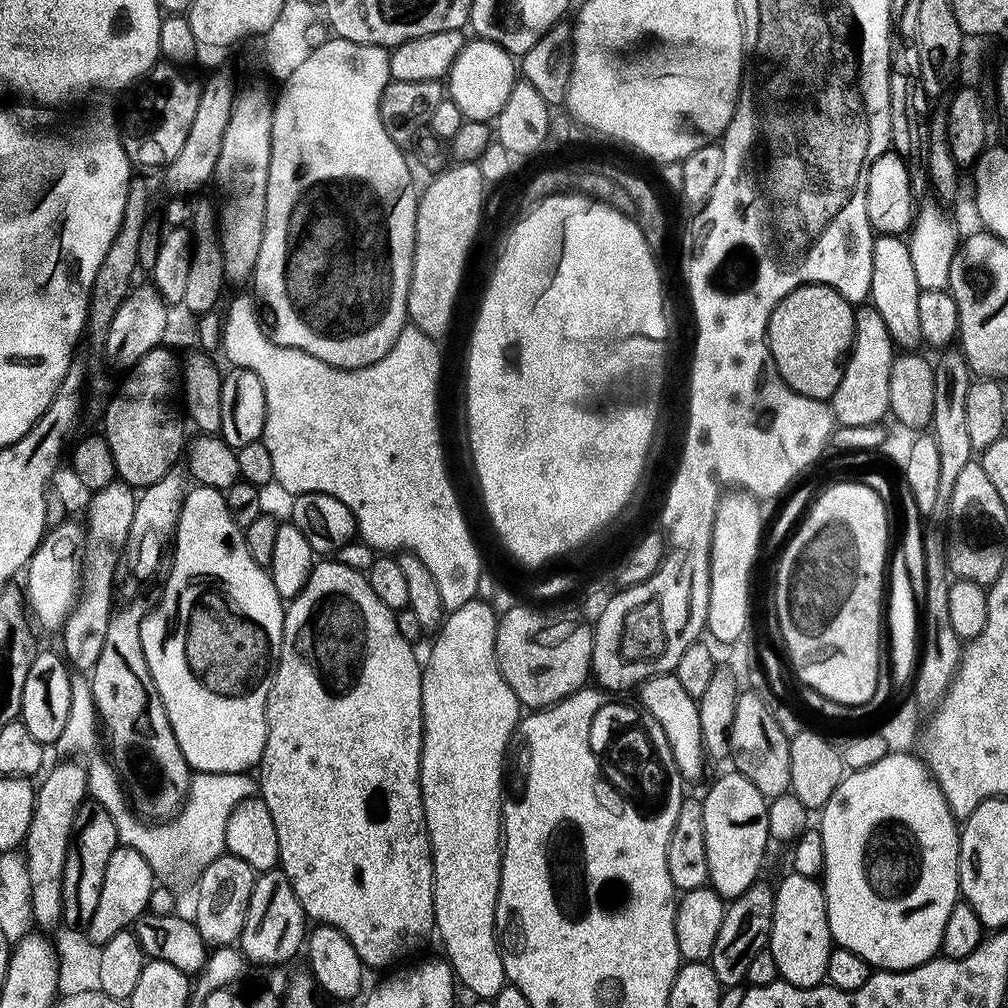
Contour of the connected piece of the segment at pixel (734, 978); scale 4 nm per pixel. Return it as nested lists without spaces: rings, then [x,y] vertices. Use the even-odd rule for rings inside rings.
[[[757,882],[725,907],[721,929],[718,930],[717,941],[708,961],[721,987],[739,987],[754,956],[767,947],[769,932],[773,926],[774,896],[775,891],[770,884],[768,886]]]

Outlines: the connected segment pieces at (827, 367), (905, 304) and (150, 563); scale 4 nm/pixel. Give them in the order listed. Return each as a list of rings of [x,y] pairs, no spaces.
[[[803,284],[778,302],[767,322],[767,344],[780,377],[795,393],[829,401],[844,377],[844,366],[856,339],[856,310],[837,288],[825,284]]]
[[[877,235],[872,241],[872,277],[870,304],[882,314],[893,345],[900,350],[916,350],[922,344],[922,321],[918,318],[918,294],[921,288],[914,274],[909,241],[899,236]]]
[[[173,470],[165,474],[158,482],[143,489],[136,497],[134,522],[130,522],[128,542],[124,545],[122,564],[128,567],[132,576],[140,580],[148,580],[160,568],[160,559],[169,551],[176,535],[176,523],[180,521],[180,511],[184,505],[186,483],[179,476],[179,471]]]

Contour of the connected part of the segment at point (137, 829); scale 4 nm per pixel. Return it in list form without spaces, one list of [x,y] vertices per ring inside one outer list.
[[[95,746],[86,755],[86,771],[91,799],[97,800],[110,814],[110,818],[114,818],[117,841],[123,847],[138,850],[138,854],[142,854],[142,858],[146,858],[146,862],[152,868],[153,876],[160,882],[188,879],[191,881],[193,878],[199,877],[200,871],[206,866],[210,866],[210,862],[214,862],[214,858],[225,855],[226,822],[230,822],[230,814],[234,810],[234,806],[238,806],[238,802],[253,795],[258,788],[257,781],[253,777],[251,780],[248,772],[196,772],[188,787],[188,797],[185,798],[184,805],[181,806],[179,812],[163,822],[149,822],[137,815],[130,807],[130,801],[115,767],[99,747]]]

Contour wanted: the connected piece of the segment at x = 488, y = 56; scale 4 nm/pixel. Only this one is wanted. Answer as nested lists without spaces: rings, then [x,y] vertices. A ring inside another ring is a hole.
[[[472,38],[465,43],[454,66],[448,71],[446,88],[460,113],[467,119],[492,122],[502,106],[506,106],[506,98],[510,98],[510,90],[517,79],[517,61],[505,48],[489,40]]]

